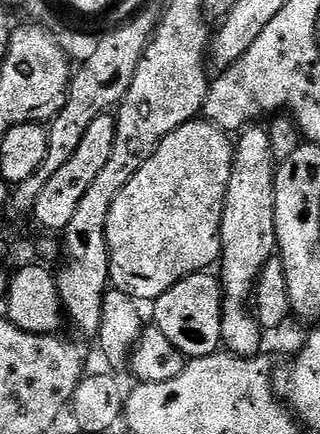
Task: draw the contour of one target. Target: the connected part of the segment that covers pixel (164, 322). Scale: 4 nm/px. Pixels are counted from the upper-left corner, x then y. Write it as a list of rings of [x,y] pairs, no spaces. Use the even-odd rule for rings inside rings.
[[[215,273],[191,274],[174,288],[162,292],[151,303],[151,321],[165,334],[166,340],[183,352],[185,359],[201,358],[217,353],[222,346],[222,312],[224,292]]]

